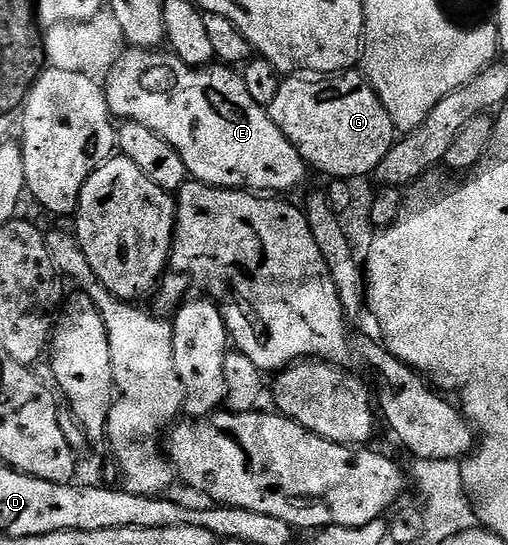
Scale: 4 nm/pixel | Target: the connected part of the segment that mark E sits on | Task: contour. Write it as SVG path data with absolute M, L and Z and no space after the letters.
M126 49L119 55L105 76L104 90L106 104L110 107L111 116L118 121L144 125L148 129L152 129L152 133L156 133L161 139L168 141L168 145L172 145L172 149L176 149L176 153L180 153L180 161L184 161L187 176L191 180L206 183L209 187L233 187L251 193L286 193L282 191L294 191L306 179L307 163L302 160L298 150L288 141L288 137L284 137L284 133L280 133L278 126L270 120L269 110L256 105L256 101L252 101L252 97L248 97L248 89L244 86L241 74L233 66L189 67L180 57L166 49Z

